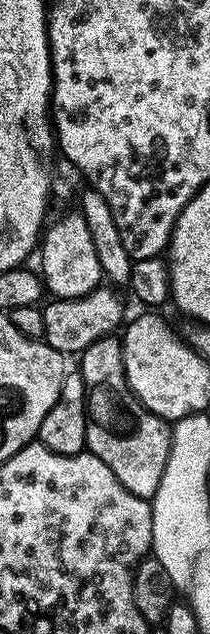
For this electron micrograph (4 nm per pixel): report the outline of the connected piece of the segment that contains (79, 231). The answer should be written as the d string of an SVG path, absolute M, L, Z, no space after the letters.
M79 210L63 216L55 225L48 227L41 236L43 268L41 275L46 291L54 299L81 298L104 283L105 275L94 250L92 235Z

